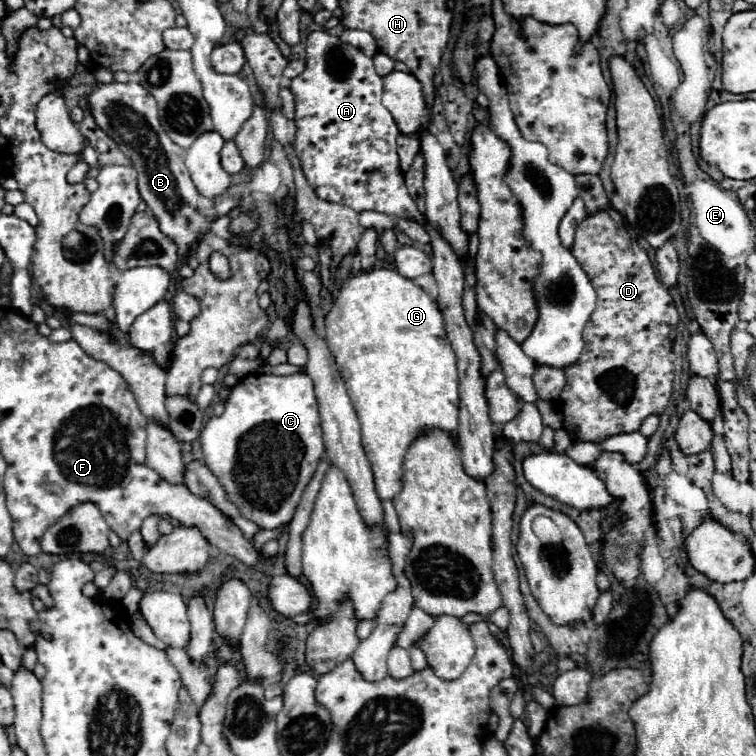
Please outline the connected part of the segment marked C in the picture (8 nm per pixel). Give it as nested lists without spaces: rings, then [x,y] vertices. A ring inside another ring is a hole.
[[[251,373],[239,379],[225,401],[223,415],[211,417],[199,439],[207,467],[217,475],[229,499],[237,503],[241,515],[257,523],[261,529],[277,529],[287,525],[317,469],[317,463],[325,453],[313,381],[305,373],[293,373],[287,377]]]

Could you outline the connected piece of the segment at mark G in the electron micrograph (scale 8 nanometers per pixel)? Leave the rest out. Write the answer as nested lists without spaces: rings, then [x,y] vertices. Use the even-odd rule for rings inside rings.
[[[375,267],[373,271],[357,271],[351,275],[325,317],[325,337],[361,423],[363,449],[373,469],[375,491],[381,501],[393,499],[403,485],[403,457],[419,435],[441,429],[457,441],[459,377],[455,351],[447,339],[443,315],[437,303],[411,279],[401,277],[393,269]]]

